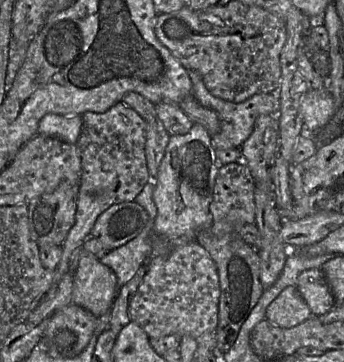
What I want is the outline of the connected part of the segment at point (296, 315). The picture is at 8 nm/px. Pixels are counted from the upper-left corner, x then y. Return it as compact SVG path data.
M289 286L267 307L265 319L276 326L292 328L312 316L315 315L296 286Z

